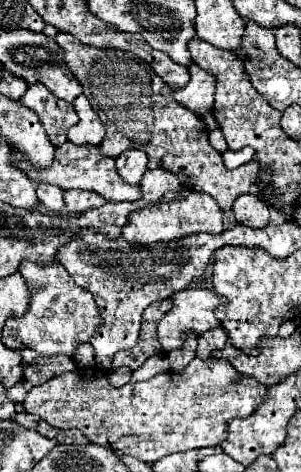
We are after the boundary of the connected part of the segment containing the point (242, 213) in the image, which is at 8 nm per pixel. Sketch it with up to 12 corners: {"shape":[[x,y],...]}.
{"shape":[[239,195],[233,203],[237,223],[265,227],[269,209],[259,195]]}

